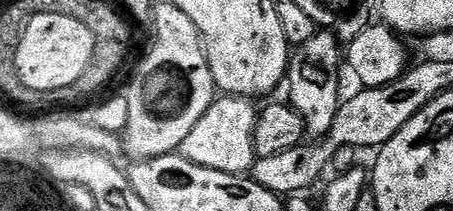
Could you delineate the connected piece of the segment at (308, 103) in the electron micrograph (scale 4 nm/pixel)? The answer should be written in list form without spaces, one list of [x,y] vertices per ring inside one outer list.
[[[316,31],[305,43],[294,46],[287,62],[285,90],[291,98],[289,104],[301,115],[306,136],[311,139],[326,137],[341,104],[339,72],[345,69],[345,53],[340,38],[331,31]]]

